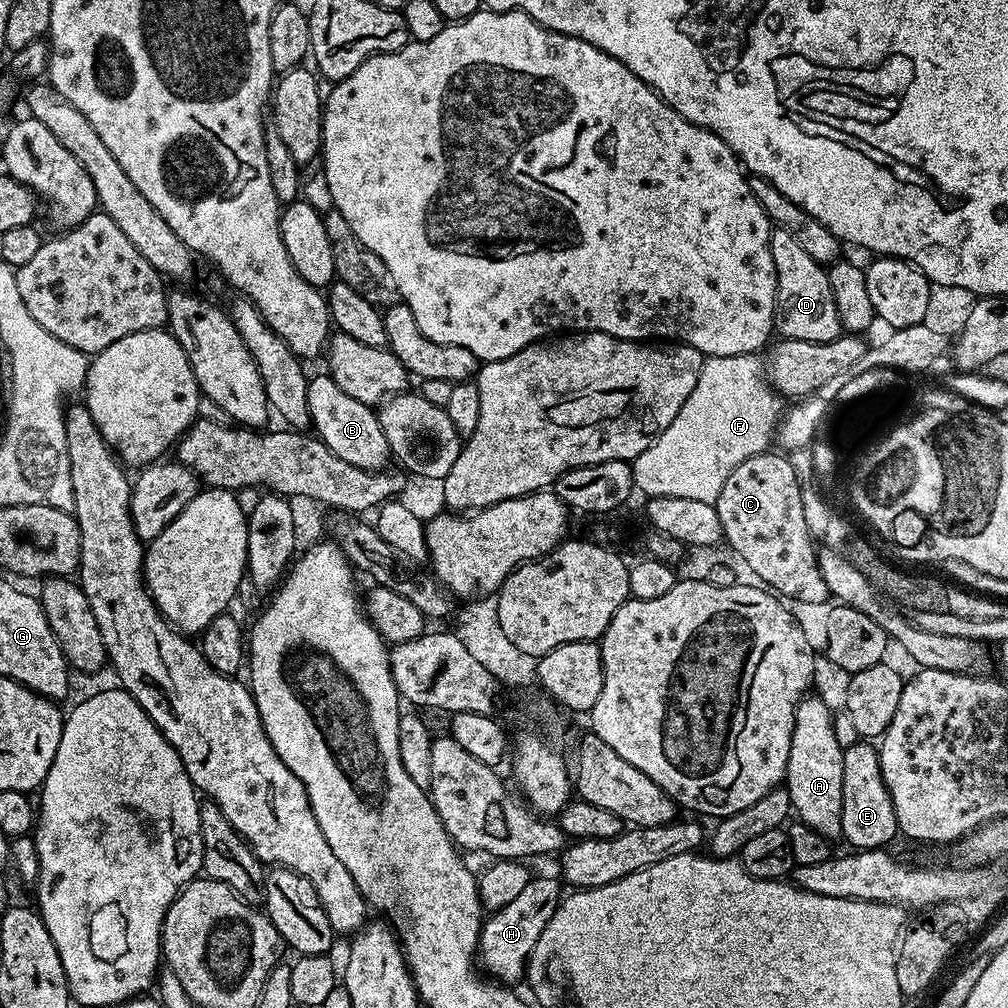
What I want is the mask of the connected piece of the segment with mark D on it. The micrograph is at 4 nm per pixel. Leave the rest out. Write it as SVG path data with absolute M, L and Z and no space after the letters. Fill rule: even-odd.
M779 226L773 227L772 230L770 254L774 258L774 266L776 267L775 331L781 332L779 335L785 340L801 340L802 342L818 342L819 344L830 342L841 336L838 306L834 306L834 290L830 286L827 267L814 262L814 258L810 258L810 254L806 254L806 250L802 250L802 246L798 246L798 238L794 238L794 234L790 234Z

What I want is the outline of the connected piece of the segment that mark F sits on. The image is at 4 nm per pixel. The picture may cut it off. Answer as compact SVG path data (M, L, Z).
M759 355L707 357L690 398L682 402L682 410L675 413L674 422L666 426L663 434L645 452L631 461L635 491L644 492L645 497L694 498L698 502L715 504L734 466L742 466L746 458L754 458L754 454L769 451L777 435L777 425L782 419L780 403L782 397L768 383L766 368Z

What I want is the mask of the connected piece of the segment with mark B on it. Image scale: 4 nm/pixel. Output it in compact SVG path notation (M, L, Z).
M313 375L308 381L310 418L315 435L323 444L330 446L330 450L334 450L342 462L350 462L350 466L358 466L367 472L387 469L393 454L386 442L386 434L382 434L379 415L369 405L358 402L358 398L350 398L350 394L346 394L346 390L342 390L331 375L323 375Z

